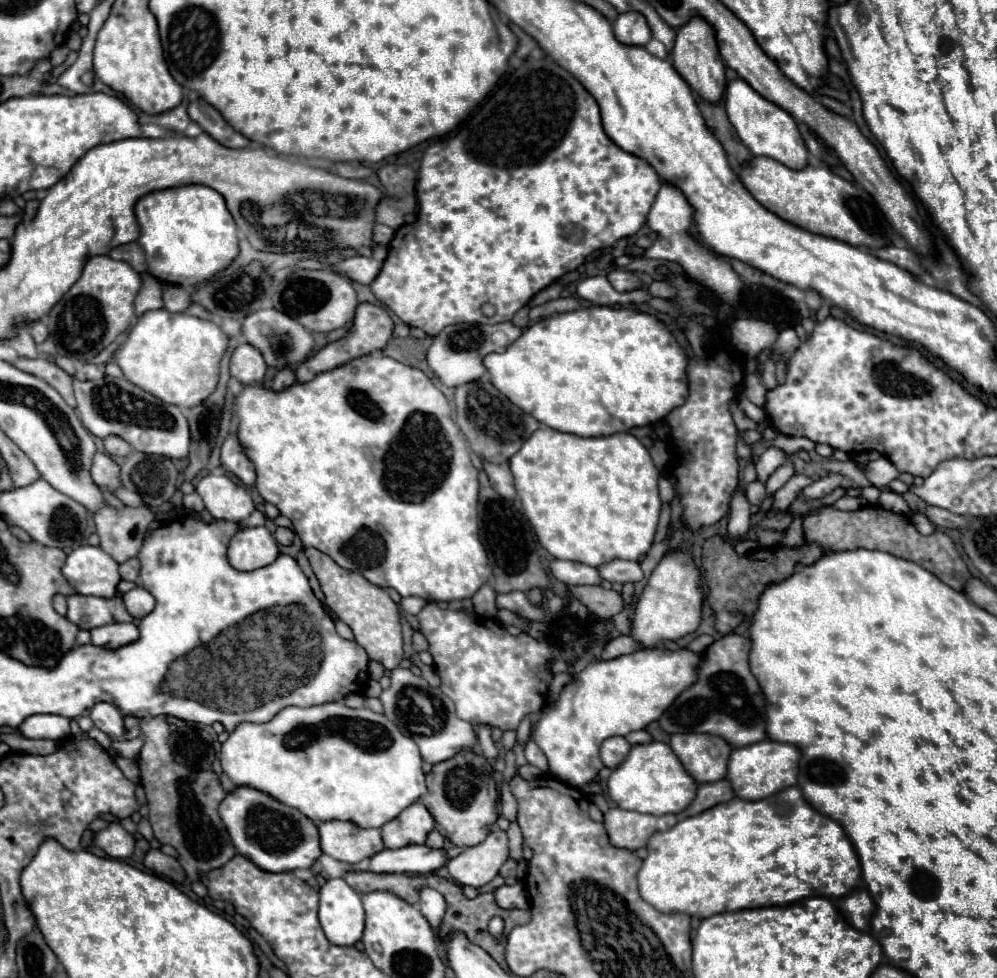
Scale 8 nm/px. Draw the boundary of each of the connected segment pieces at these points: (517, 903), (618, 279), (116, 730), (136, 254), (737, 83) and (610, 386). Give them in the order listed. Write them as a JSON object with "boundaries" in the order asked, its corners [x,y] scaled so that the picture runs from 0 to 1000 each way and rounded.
{"boundaries":[[[[523,902],[515,906],[503,906],[496,910],[496,920],[503,928],[531,928],[531,918]]],[[[613,276],[609,280],[609,286],[613,288],[613,292],[619,297],[619,299],[629,299],[629,297],[637,297],[643,292],[643,286],[633,280],[631,276]]],[[[97,718],[97,720],[91,724],[89,734],[91,734],[93,740],[95,740],[99,746],[103,746],[107,753],[121,755],[121,753],[125,751],[123,732],[121,732],[121,728],[119,728],[113,720]]],[[[131,247],[131,249],[123,249],[123,252],[117,252],[109,258],[111,264],[115,266],[121,266],[121,268],[127,268],[135,278],[139,280],[147,280],[147,270],[145,270],[145,260],[141,258],[141,252],[137,247]]],[[[737,80],[729,86],[727,112],[729,112],[731,125],[739,133],[739,139],[755,155],[755,160],[771,160],[795,174],[809,170],[809,151],[801,139],[799,127],[793,121],[793,117],[789,117],[779,106],[767,102],[747,82]]],[[[593,313],[545,325],[503,362],[484,366],[494,395],[541,434],[577,446],[611,446],[667,427],[689,409],[689,364],[677,344],[653,321],[631,315]]]]}

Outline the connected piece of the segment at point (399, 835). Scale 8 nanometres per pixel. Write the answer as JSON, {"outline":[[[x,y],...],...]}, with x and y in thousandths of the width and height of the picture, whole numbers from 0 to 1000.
{"outline":[[[416,820],[382,847],[382,857],[386,867],[424,863],[434,845],[436,843],[430,834],[430,828],[422,820]]]}

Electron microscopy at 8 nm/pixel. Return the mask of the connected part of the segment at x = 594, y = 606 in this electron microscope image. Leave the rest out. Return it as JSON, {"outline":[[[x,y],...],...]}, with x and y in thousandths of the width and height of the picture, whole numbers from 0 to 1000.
{"outline":[[[575,599],[571,601],[571,607],[581,611],[591,622],[591,626],[601,632],[613,632],[627,622],[623,605],[607,603],[603,599]]]}

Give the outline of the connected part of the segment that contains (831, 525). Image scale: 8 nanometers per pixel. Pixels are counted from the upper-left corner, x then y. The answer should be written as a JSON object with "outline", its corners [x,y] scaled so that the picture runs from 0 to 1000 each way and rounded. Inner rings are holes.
{"outline":[[[829,517],[821,526],[809,528],[805,532],[805,542],[807,542],[807,552],[823,556],[829,564],[870,560],[870,562],[892,564],[896,569],[920,575],[956,603],[966,603],[968,593],[974,589],[968,575],[962,571],[956,552],[950,546],[936,544],[934,548],[924,548],[914,536],[914,532],[910,532],[904,526],[890,524],[884,517],[868,517],[856,524],[844,524]]]}

